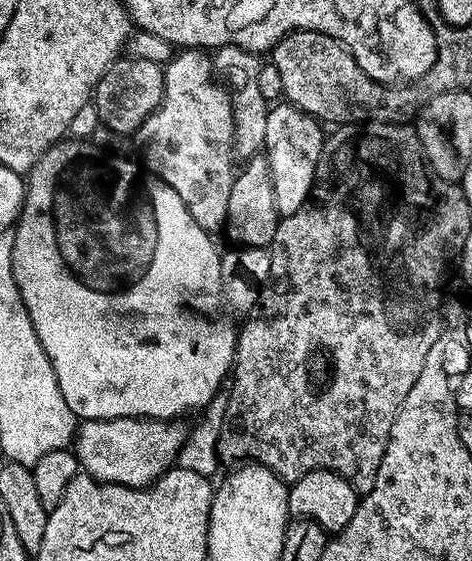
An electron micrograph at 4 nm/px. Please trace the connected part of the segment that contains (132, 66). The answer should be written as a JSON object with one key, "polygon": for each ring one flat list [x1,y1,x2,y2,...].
{"polygon":[[121,57,106,69,98,81,94,106,101,124,107,130,118,133,121,137,135,136,139,129,160,108,164,99,164,67,154,61]]}

